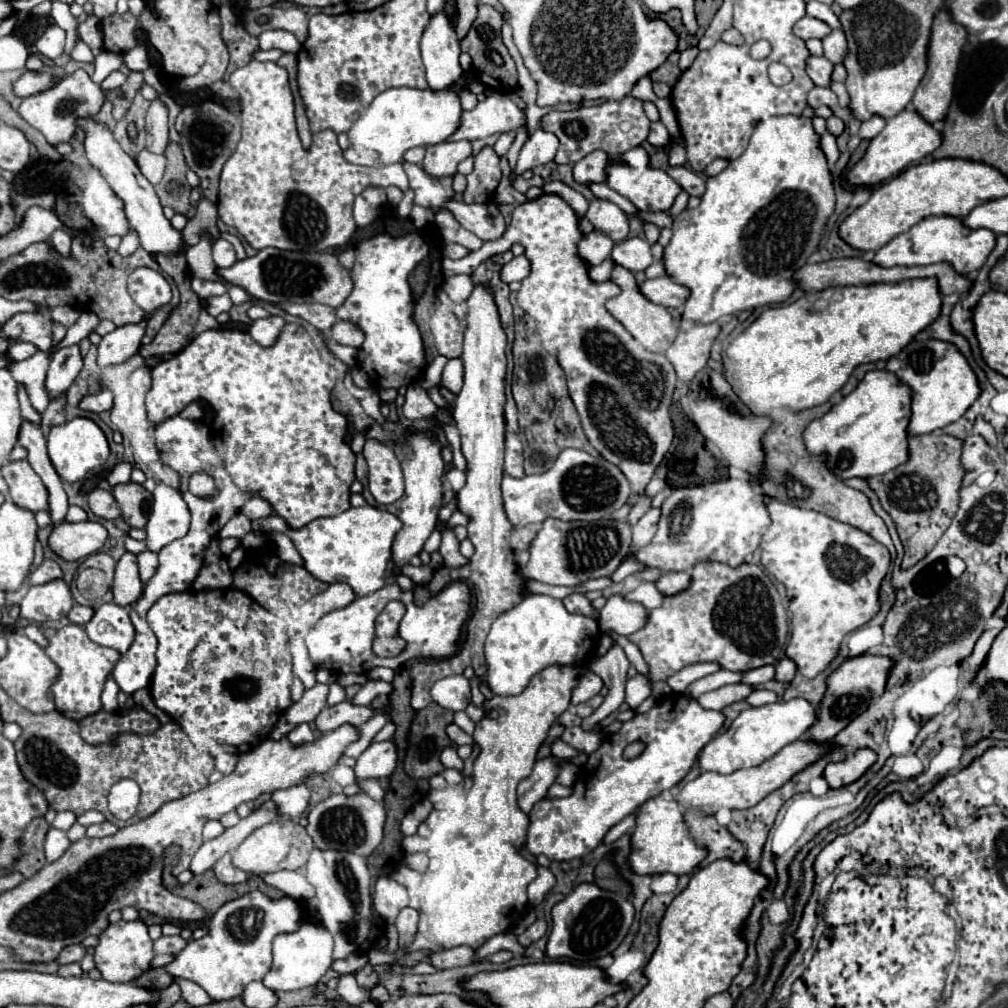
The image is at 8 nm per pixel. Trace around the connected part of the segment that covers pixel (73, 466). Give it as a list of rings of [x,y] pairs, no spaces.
[[[74,417],[72,421],[54,427],[48,435],[50,461],[52,461],[54,469],[58,471],[58,475],[68,483],[74,483],[74,481],[82,479],[90,469],[102,465],[108,459],[108,453],[110,453],[110,449],[108,449],[106,435],[88,417]]]

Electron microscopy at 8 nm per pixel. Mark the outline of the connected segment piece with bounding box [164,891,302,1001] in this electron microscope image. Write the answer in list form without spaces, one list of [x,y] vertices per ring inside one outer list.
[[[250,891],[224,903],[212,915],[208,933],[202,939],[192,939],[164,969],[176,979],[190,979],[198,983],[214,1001],[234,999],[242,995],[250,981],[266,975],[266,969],[270,969],[272,939],[280,933],[298,931],[302,925],[300,915],[298,901],[288,895],[268,899],[262,891]]]

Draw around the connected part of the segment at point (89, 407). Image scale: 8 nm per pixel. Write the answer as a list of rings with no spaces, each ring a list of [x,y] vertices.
[[[98,393],[98,395],[94,395],[94,397],[84,397],[82,401],[80,401],[80,407],[82,409],[86,409],[86,411],[106,411],[106,409],[112,409],[112,397],[108,395],[108,397],[102,397],[104,393]]]

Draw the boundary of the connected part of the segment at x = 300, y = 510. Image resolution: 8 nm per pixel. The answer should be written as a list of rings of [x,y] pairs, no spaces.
[[[286,323],[282,333],[278,335],[278,341],[270,347],[262,347],[258,345],[246,331],[228,331],[228,329],[210,329],[210,331],[204,331],[200,333],[198,337],[192,339],[192,343],[188,347],[184,347],[180,353],[176,353],[174,357],[158,363],[154,369],[151,369],[152,386],[148,395],[146,395],[146,407],[148,407],[148,421],[158,427],[162,421],[166,421],[166,417],[174,417],[178,415],[188,403],[192,401],[208,401],[214,411],[216,411],[216,419],[214,419],[214,447],[218,449],[218,455],[226,467],[226,471],[230,473],[232,481],[246,493],[250,495],[258,495],[266,501],[272,503],[274,511],[284,517],[288,521],[290,527],[298,529],[298,527],[304,527],[308,525],[310,521],[314,519],[320,519],[320,517],[336,517],[340,513],[344,513],[346,509],[350,509],[350,485],[352,481],[356,479],[354,477],[354,461],[356,461],[356,455],[354,451],[350,449],[350,445],[346,443],[346,431],[348,431],[348,421],[344,415],[336,413],[332,409],[332,403],[330,403],[330,391],[334,389],[334,383],[336,383],[336,369],[322,361],[316,345],[312,343],[308,331],[302,327],[302,325],[296,325],[296,323]]]

